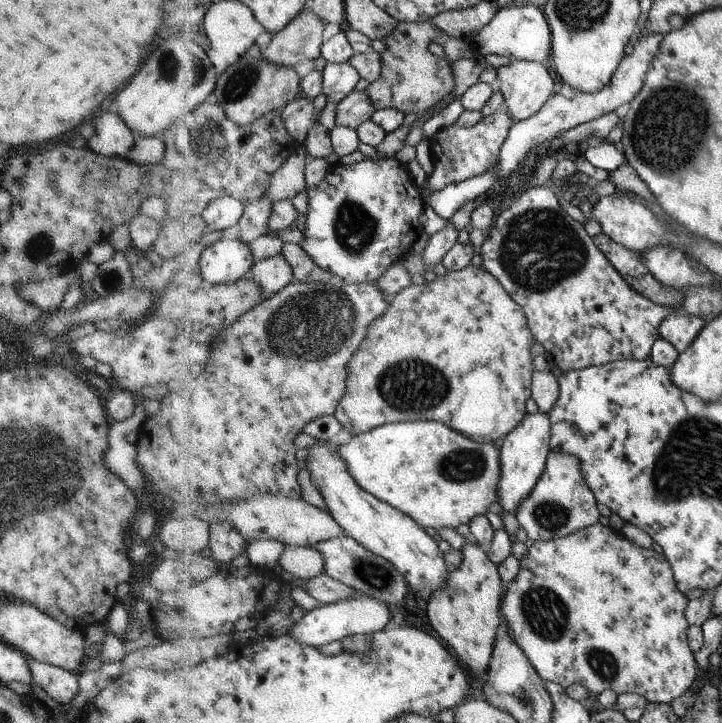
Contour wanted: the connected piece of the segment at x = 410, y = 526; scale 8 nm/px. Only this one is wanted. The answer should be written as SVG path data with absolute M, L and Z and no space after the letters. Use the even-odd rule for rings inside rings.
M318 441L309 452L305 467L310 471L313 484L325 499L329 511L345 528L348 536L395 564L407 576L414 592L427 596L445 587L445 576L449 572L446 571L438 542L430 536L429 530L402 509L368 492L351 473L349 462L342 456L338 445Z

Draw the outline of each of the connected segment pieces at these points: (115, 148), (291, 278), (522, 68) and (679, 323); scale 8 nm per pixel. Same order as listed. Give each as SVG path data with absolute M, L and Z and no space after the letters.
M102 112L94 128L95 134L87 142L94 152L107 157L125 157L134 146L134 131L118 113Z
M284 253L258 260L252 274L262 283L265 300L296 282L293 264Z
M515 60L509 65L497 68L496 80L500 82L499 91L504 97L506 106L508 106L508 113L514 122L536 115L548 102L548 98L554 90L552 76L548 74L548 70L543 64L536 61Z
M688 311L669 314L660 324L660 338L667 340L679 353L688 351L697 336L706 327L702 317Z

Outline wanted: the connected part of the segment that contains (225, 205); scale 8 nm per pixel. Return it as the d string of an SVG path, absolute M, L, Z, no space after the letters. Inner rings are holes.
M225 196L210 203L202 217L209 227L210 238L217 232L232 228L240 223L244 216L247 204L235 196Z

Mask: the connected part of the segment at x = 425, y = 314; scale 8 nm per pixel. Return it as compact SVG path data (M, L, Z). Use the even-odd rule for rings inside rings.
M471 263L459 271L447 271L445 274L436 275L436 278L423 285L410 285L400 294L390 296L391 305L378 320L375 320L369 328L368 338L364 340L360 350L354 355L349 364L349 379L347 380L347 391L336 411L335 416L353 437L362 435L364 432L372 431L378 427L390 424L406 422L406 420L440 420L446 424L454 424L464 436L470 437L479 443L490 442L507 436L524 419L524 404L530 398L530 382L534 378L534 366L532 366L532 354L530 348L536 342L535 336L527 323L527 316L521 305L513 300L513 297L506 292L503 284L483 266L473 266ZM454 388L462 398L458 404L446 404L446 396Z

